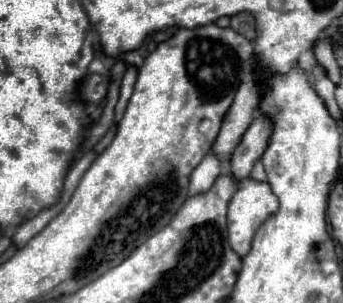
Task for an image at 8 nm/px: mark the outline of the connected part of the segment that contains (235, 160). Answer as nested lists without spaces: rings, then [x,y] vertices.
[[[259,115],[251,127],[245,131],[241,143],[237,145],[231,161],[229,161],[229,171],[235,179],[245,179],[249,177],[253,163],[257,159],[261,159],[261,155],[265,153],[267,145],[269,145],[269,137],[271,137],[271,121],[265,115]]]

